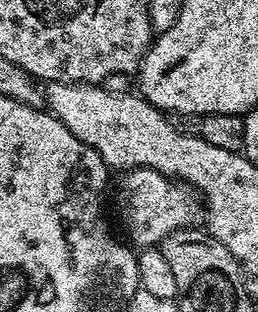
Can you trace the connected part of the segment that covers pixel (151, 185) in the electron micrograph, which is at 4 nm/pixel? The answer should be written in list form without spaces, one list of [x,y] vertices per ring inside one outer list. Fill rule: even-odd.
[[[148,167],[134,168],[124,175],[127,176],[119,183],[119,211],[132,244],[139,243],[140,248],[153,247],[162,244],[169,233],[180,231],[182,227],[195,227],[198,219],[200,222],[201,203],[188,184]]]

